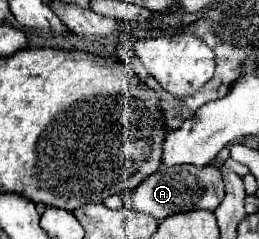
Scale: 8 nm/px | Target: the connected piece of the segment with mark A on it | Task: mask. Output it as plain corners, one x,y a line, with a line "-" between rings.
207,164
203,168
195,166
171,166
171,168
159,168
147,180
143,180
135,190
125,194
125,208
149,214
155,220
163,220
167,216
179,214
179,212
191,212
191,210
215,210
221,200
225,198
225,184
219,168

